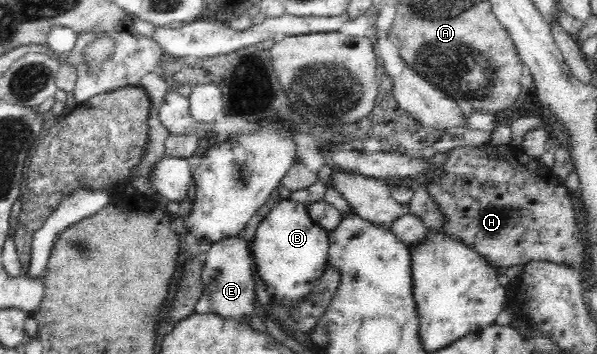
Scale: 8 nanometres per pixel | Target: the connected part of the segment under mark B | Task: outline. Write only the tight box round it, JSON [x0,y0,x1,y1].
[251,198,329,309]

